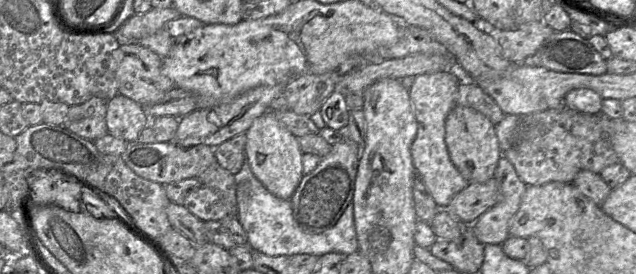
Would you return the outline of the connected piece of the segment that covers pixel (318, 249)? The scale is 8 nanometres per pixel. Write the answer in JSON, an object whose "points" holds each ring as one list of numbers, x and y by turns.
{"points":[[245,159,239,173,234,175,236,186,236,218,247,235,248,246,267,256,294,256,310,254,321,257,328,253,348,256,359,250,354,222,353,201,349,203,336,224,321,234,303,231,296,223,290,200,283,200,272,195,254,176]]}

